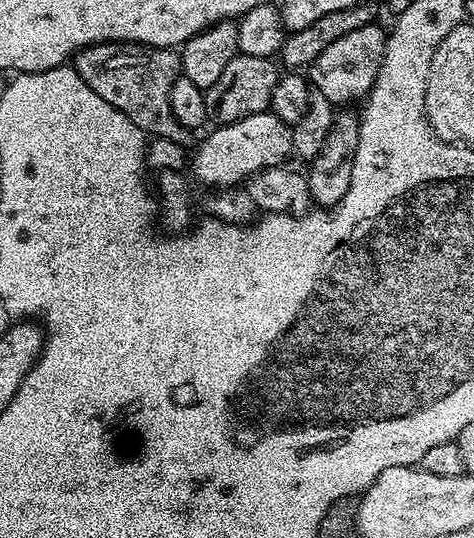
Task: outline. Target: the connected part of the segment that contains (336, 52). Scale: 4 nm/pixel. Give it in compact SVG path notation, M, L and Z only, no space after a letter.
M377 23L360 27L357 31L350 31L341 39L335 39L329 46L324 47L322 53L307 66L307 76L310 86L323 95L334 107L345 107L348 101L360 102L368 98L377 83L379 67L383 63L385 54L386 30L382 30Z

